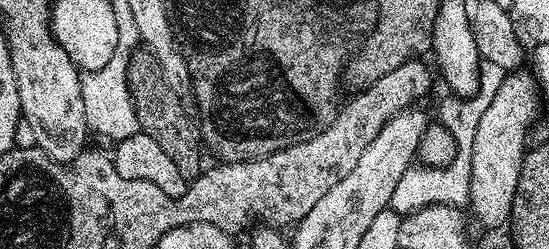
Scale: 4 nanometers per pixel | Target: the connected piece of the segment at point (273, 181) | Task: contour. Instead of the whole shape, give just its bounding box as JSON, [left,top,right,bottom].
[178,58,433,229]

